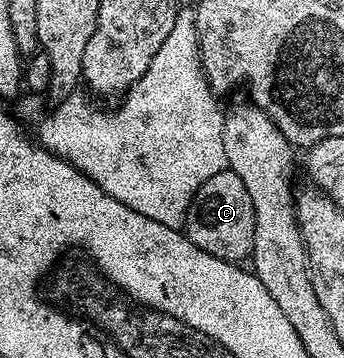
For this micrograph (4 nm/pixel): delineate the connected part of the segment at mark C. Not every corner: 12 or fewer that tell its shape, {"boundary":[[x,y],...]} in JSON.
{"boundary":[[213,174],[182,231],[201,250],[243,262],[253,202],[237,174]]}

